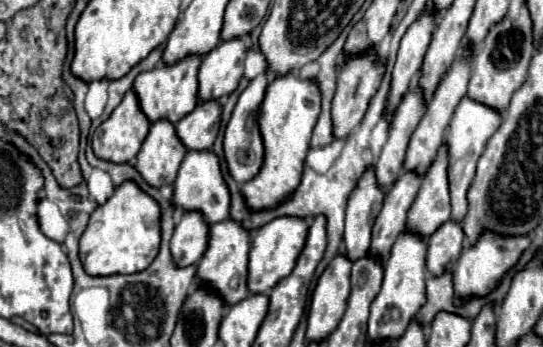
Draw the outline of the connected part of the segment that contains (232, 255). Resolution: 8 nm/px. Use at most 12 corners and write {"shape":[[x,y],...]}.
{"shape":[[235,221],[211,225],[197,283],[227,307],[247,289],[249,233]]}

